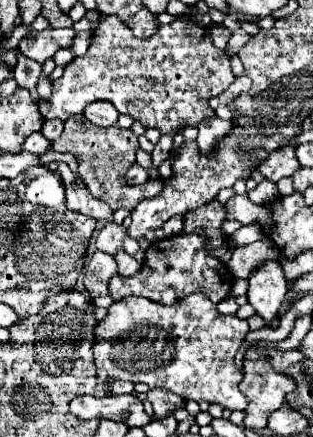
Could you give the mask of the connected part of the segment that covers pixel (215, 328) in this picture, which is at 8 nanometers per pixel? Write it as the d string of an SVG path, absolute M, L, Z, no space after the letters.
M189 294L171 306L127 296L115 302L107 318L95 328L97 376L101 380L145 382L149 388L161 388L185 400L205 400L229 410L245 410L247 398L239 390L243 374L237 370L235 354L247 344L247 332L247 320L219 314L203 294Z

